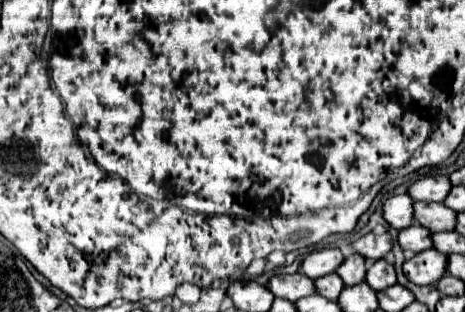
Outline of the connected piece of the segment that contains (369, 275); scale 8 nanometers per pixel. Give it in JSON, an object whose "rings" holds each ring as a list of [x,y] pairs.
{"rings":[[[386,260],[370,262],[368,270],[366,270],[366,284],[376,292],[390,288],[392,284],[396,284],[394,266],[390,262],[386,262]]]}

